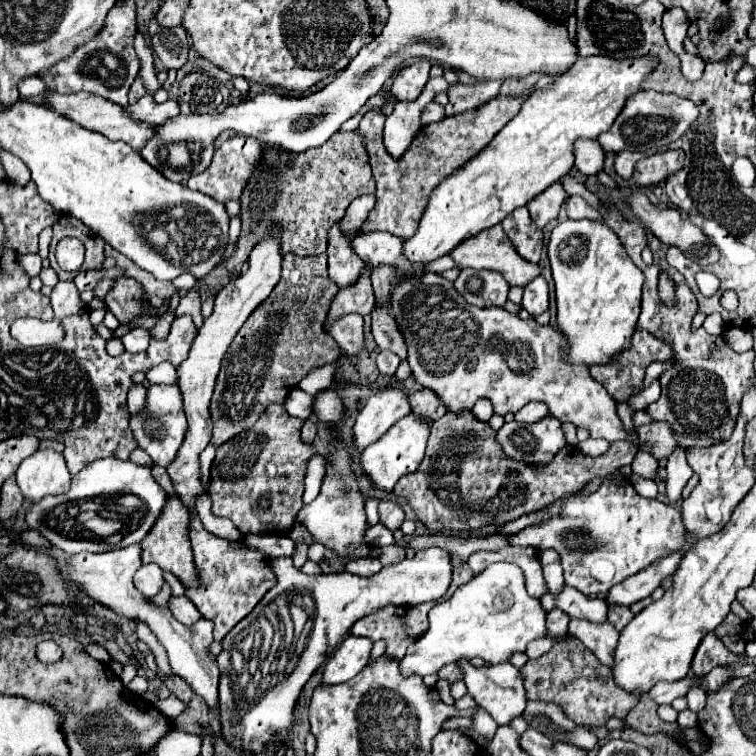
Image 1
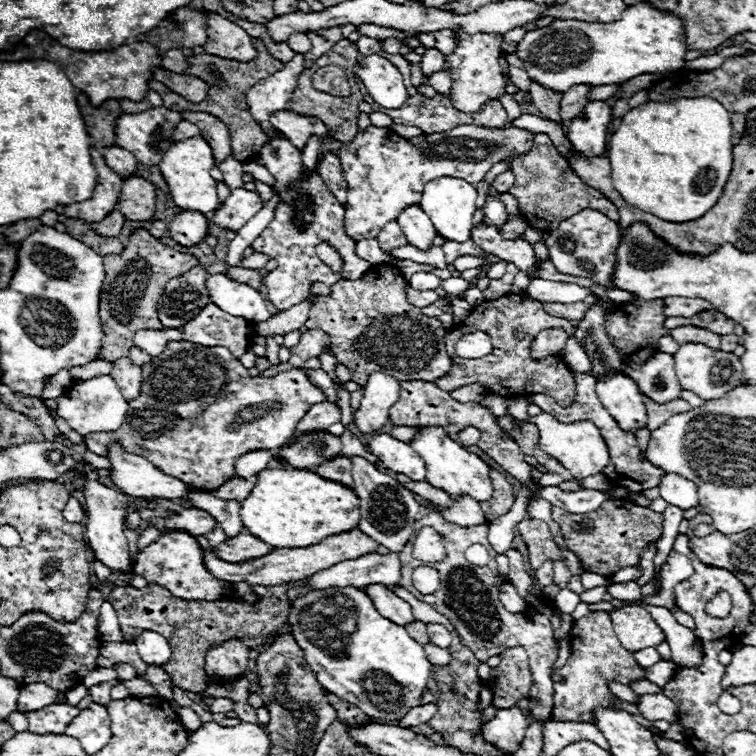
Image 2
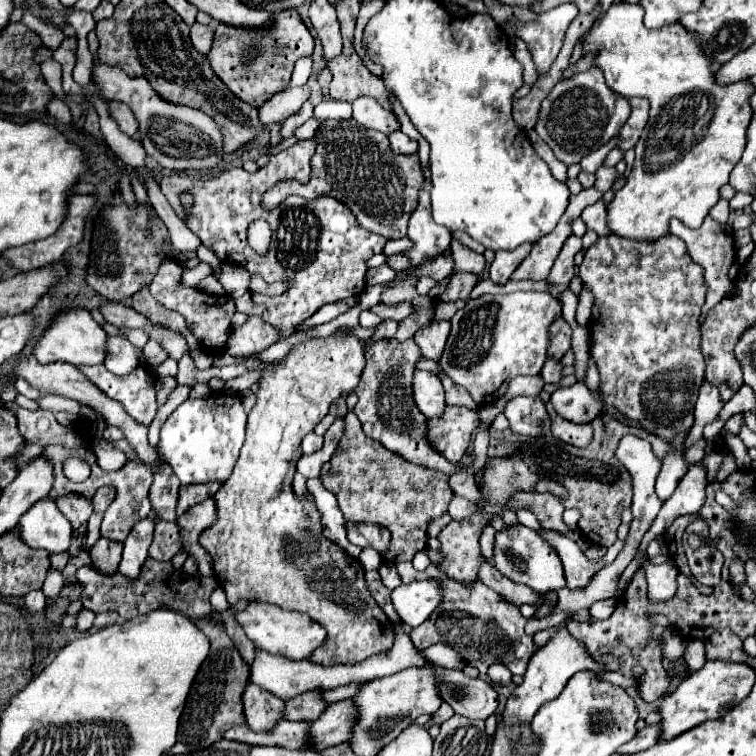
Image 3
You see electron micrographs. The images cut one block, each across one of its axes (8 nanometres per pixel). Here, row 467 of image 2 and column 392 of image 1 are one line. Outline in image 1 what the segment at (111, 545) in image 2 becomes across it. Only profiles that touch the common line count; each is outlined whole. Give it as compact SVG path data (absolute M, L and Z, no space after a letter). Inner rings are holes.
M422 60L420 66L404 66L392 84L392 94L398 100L416 100L420 96L420 90L426 86L430 78L430 62Z

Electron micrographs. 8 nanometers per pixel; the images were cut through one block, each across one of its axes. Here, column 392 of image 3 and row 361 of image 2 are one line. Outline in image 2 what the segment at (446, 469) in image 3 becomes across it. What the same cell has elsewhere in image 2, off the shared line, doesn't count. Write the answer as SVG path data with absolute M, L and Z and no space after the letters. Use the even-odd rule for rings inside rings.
M374 264L360 280L340 280L332 286L332 294L314 298L310 316L306 320L308 328L322 328L332 342L332 352L336 354L336 360L344 364L350 374L352 382L364 386L368 380L368 372L384 372L398 380L424 380L434 382L446 370L450 370L452 360L444 346L444 336L448 330L430 316L424 316L420 308L410 306L406 300L406 276L392 264Z

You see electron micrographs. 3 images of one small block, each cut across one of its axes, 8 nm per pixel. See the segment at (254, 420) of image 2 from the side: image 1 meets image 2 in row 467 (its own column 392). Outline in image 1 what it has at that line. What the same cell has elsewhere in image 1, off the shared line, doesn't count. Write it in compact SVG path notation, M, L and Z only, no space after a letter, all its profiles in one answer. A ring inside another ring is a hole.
M530 88L522 96L496 96L494 100L490 100L488 104L480 106L474 112L446 116L440 122L424 126L414 136L414 142L408 146L402 158L390 158L390 154L386 154L386 146L382 142L382 128L386 114L382 112L382 108L368 110L360 120L358 132L364 138L364 146L370 156L378 190L376 190L376 204L361 228L362 233L384 230L394 236L400 236L402 240L412 238L422 218L422 212L426 210L428 194L454 170L462 168L468 160L472 160L486 144L490 144L490 140L518 114L520 104L532 92L534 88Z

